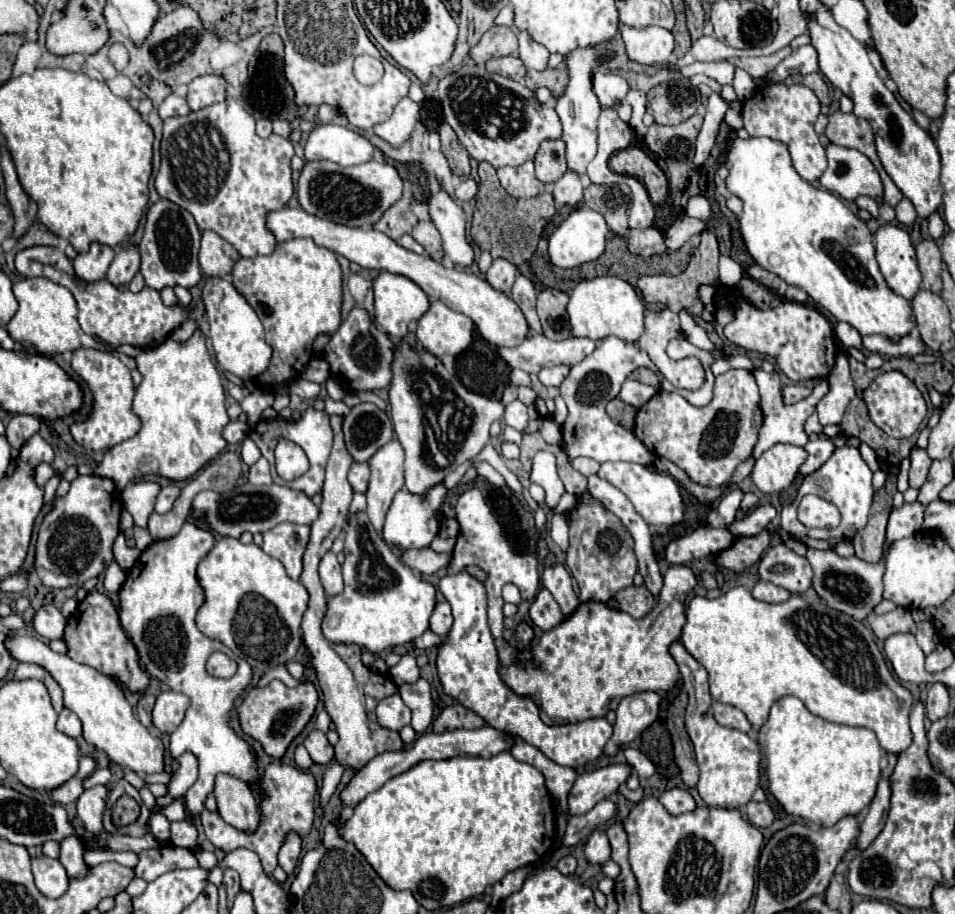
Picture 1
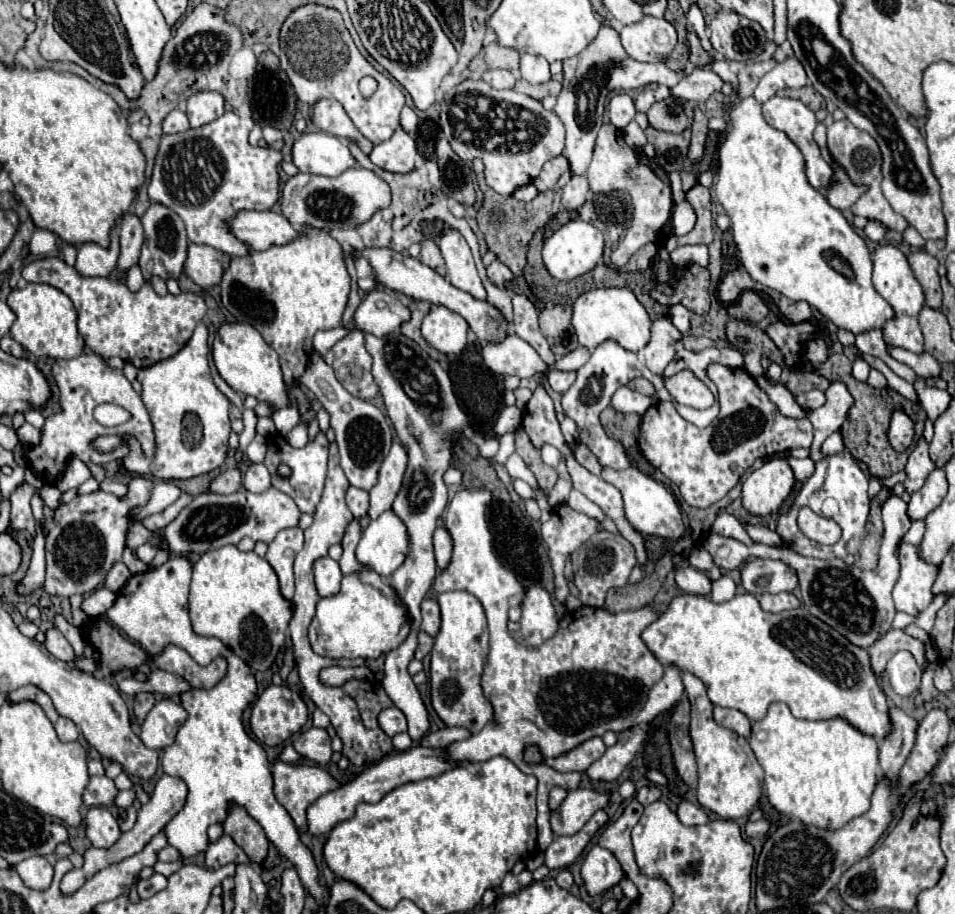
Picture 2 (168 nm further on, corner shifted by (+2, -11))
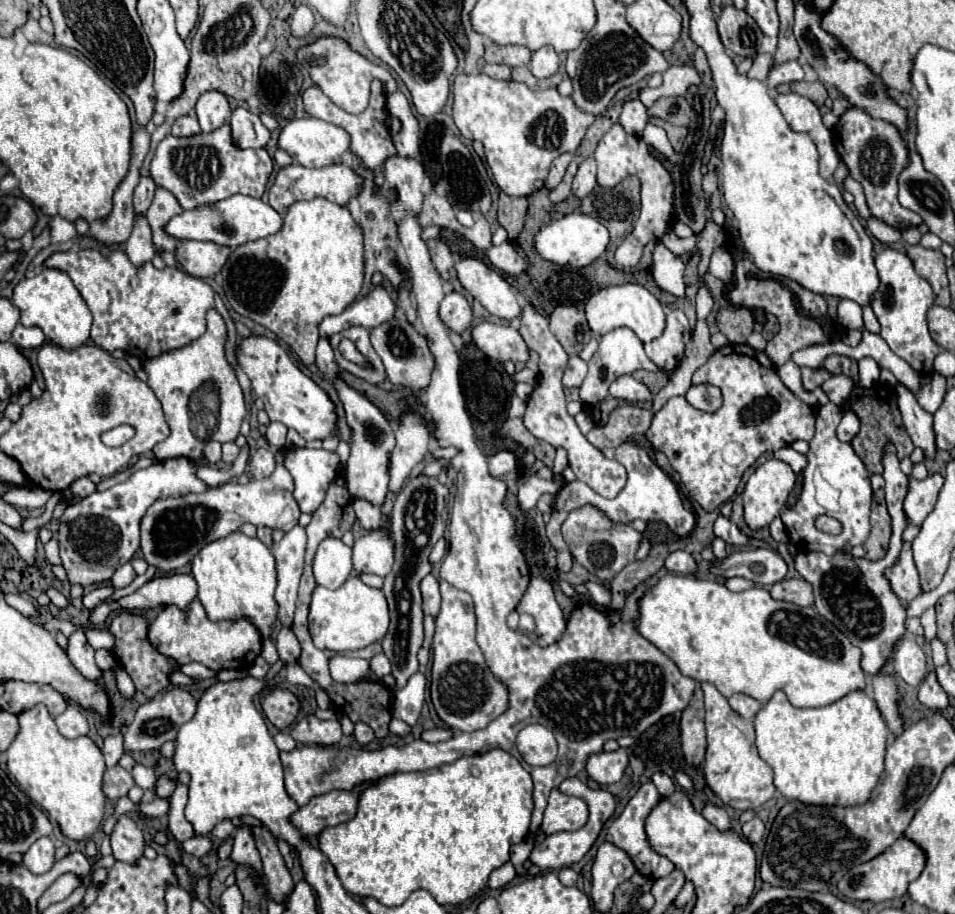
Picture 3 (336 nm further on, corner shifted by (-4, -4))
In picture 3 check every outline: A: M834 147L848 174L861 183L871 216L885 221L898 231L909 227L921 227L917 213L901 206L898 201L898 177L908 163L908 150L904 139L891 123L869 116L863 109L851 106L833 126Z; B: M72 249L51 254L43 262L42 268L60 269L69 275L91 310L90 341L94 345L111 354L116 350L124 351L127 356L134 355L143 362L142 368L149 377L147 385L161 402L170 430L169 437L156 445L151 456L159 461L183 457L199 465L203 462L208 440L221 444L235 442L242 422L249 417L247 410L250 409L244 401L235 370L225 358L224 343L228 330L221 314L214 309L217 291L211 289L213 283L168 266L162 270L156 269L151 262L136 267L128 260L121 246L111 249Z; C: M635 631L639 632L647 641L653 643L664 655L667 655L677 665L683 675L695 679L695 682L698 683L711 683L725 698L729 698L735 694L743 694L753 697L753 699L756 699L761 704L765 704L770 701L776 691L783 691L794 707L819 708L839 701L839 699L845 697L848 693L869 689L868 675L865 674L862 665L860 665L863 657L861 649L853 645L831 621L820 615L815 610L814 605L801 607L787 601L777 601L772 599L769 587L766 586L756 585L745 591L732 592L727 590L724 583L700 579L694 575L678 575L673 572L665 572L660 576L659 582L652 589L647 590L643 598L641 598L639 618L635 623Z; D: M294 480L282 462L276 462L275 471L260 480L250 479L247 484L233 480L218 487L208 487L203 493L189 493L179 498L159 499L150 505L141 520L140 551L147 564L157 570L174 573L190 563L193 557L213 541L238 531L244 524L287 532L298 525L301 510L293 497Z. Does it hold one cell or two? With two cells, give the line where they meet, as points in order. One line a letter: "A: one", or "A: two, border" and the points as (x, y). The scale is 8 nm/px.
A: one
B: two, border (213, 308), (205, 315), (204, 332), (197, 338), (179, 348), (162, 352), (143, 362)
C: one
D: one

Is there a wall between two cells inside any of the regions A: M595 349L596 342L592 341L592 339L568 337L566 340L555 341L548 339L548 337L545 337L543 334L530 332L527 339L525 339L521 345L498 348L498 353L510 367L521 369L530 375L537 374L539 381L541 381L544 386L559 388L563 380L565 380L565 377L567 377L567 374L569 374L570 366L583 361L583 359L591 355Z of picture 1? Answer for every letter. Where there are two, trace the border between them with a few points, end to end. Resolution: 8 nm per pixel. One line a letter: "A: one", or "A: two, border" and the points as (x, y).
A: two, border (569, 366), (557, 364), (544, 367), (537, 374)

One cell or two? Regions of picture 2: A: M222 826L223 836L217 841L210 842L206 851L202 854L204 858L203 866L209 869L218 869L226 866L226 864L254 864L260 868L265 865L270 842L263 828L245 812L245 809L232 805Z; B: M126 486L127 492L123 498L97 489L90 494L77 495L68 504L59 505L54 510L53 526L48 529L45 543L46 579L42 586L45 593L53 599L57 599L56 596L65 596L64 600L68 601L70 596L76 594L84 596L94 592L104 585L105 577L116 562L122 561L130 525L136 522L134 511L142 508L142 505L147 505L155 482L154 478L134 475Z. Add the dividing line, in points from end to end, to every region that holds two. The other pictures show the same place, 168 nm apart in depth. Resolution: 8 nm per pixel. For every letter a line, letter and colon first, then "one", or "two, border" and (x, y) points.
A: two, border (224, 834), (235, 843), (252, 863)
B: one

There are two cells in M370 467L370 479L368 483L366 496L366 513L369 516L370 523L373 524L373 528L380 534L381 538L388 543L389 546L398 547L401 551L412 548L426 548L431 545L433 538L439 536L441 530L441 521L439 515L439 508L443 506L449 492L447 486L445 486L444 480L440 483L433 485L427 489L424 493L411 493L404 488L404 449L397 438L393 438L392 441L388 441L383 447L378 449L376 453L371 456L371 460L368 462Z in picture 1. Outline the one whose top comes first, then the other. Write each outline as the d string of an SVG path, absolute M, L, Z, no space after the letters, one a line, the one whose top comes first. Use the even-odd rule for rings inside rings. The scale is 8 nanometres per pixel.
M397 438L388 441L371 456L368 462L370 479L366 496L366 513L370 523L382 534L384 518L395 498L395 494L404 488L404 449Z
M444 480L420 494L408 492L405 488L400 489L395 494L391 507L387 510L387 516L384 518L384 529L380 534L381 538L389 546L398 547L401 551L429 547L433 538L439 536L441 530L439 508L443 506L443 501L448 498L449 494Z

